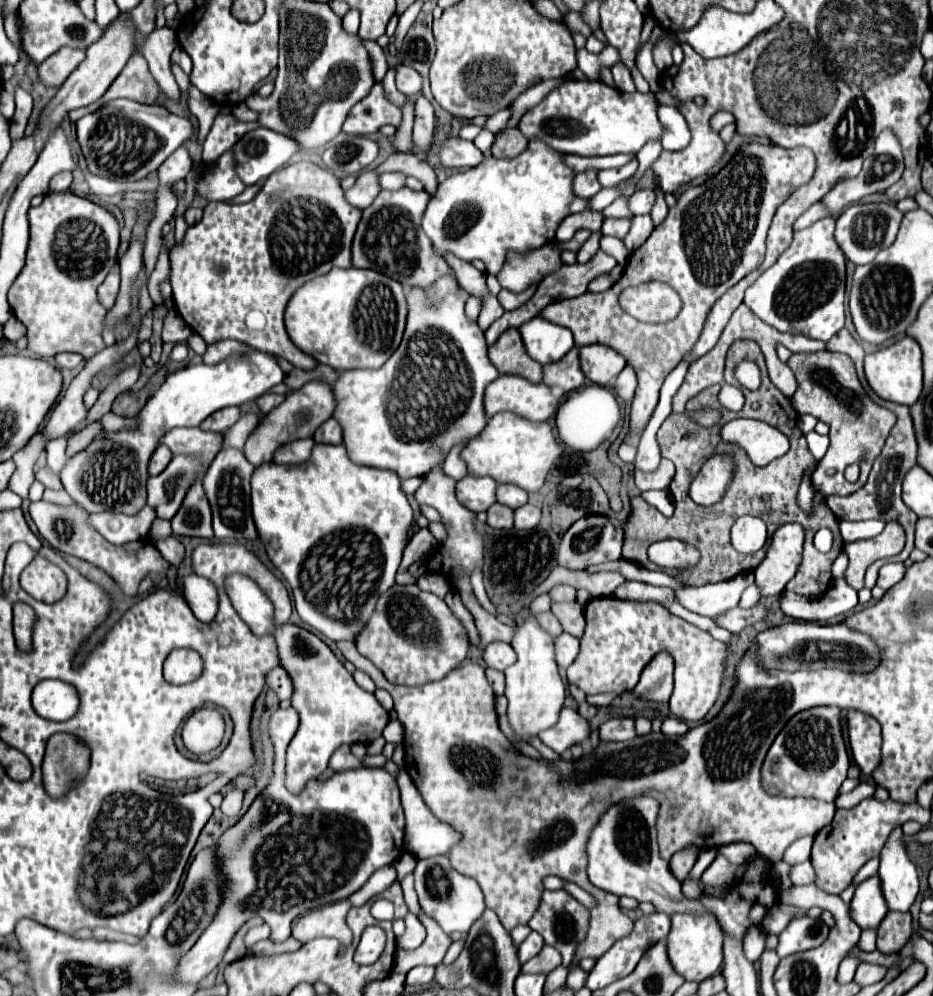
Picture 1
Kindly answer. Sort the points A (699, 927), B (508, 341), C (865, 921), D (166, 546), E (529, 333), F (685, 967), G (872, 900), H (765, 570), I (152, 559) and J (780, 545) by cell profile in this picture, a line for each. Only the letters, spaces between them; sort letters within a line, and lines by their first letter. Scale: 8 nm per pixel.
A F
B
C G
D
E
H J
I

